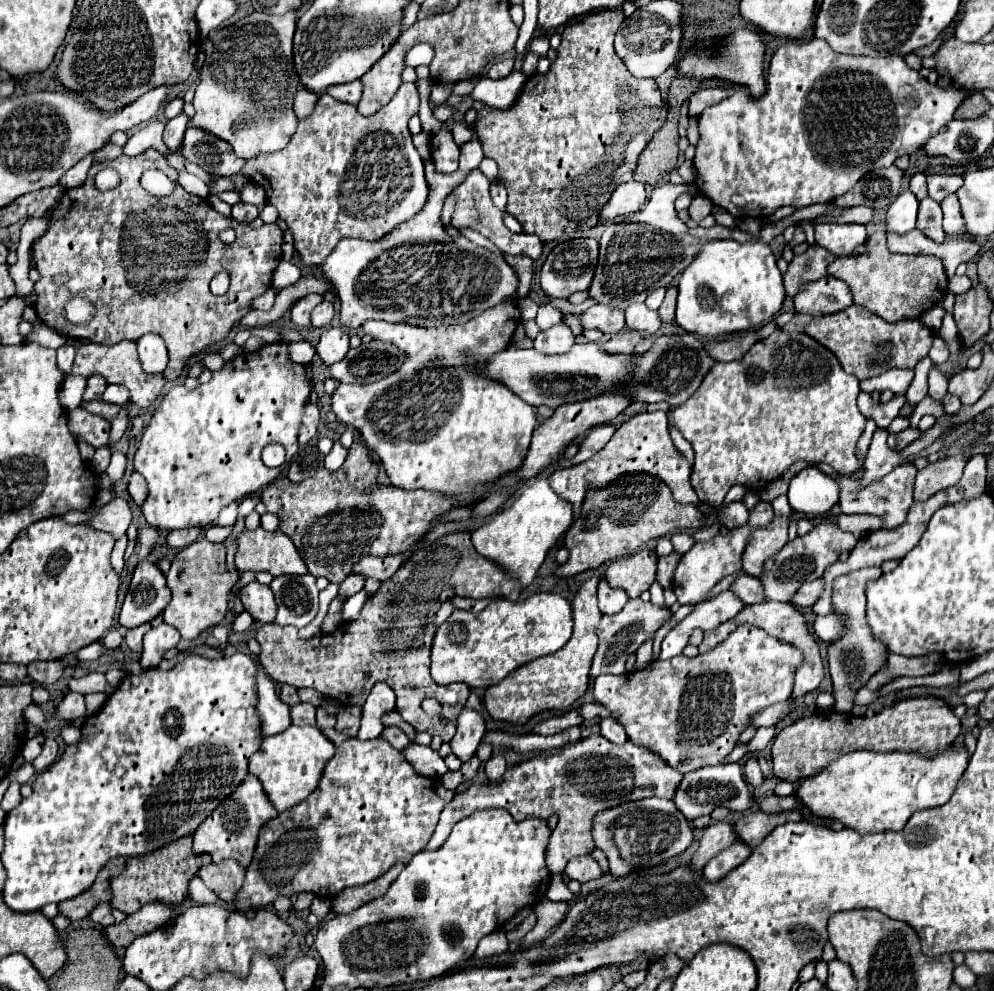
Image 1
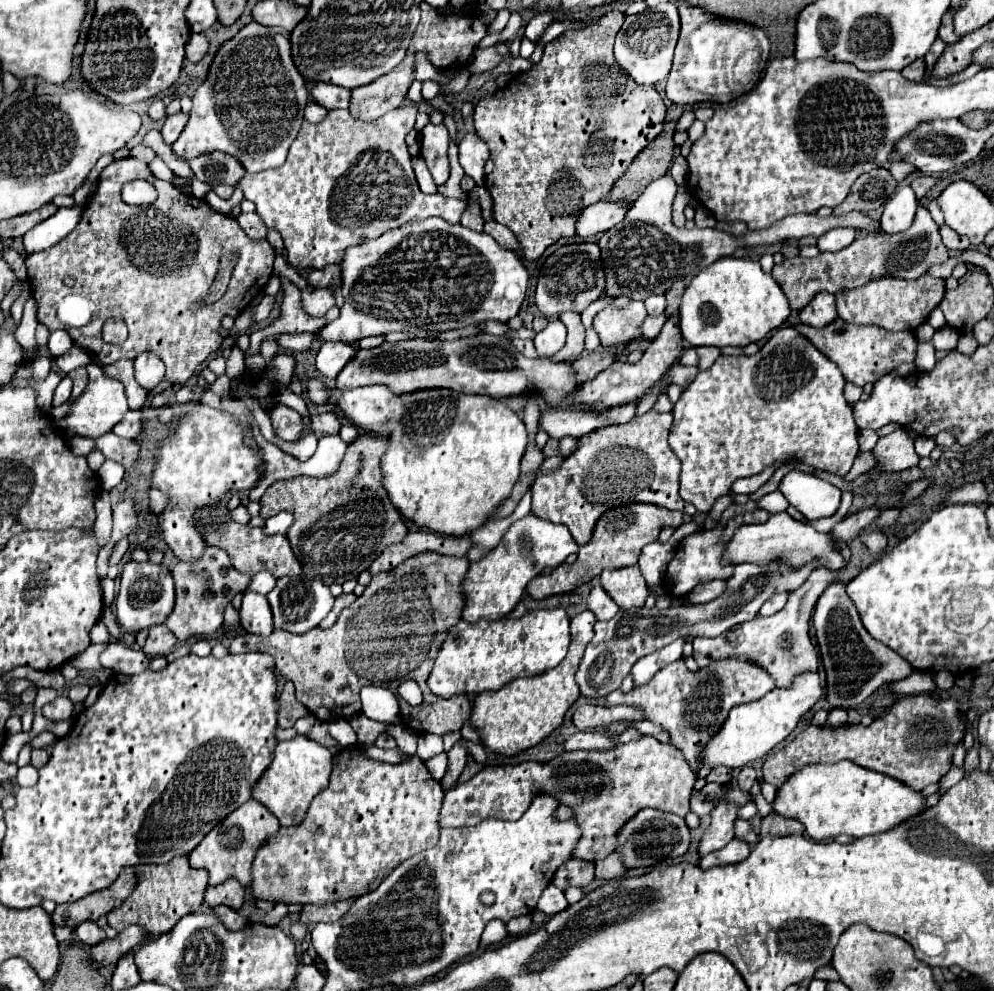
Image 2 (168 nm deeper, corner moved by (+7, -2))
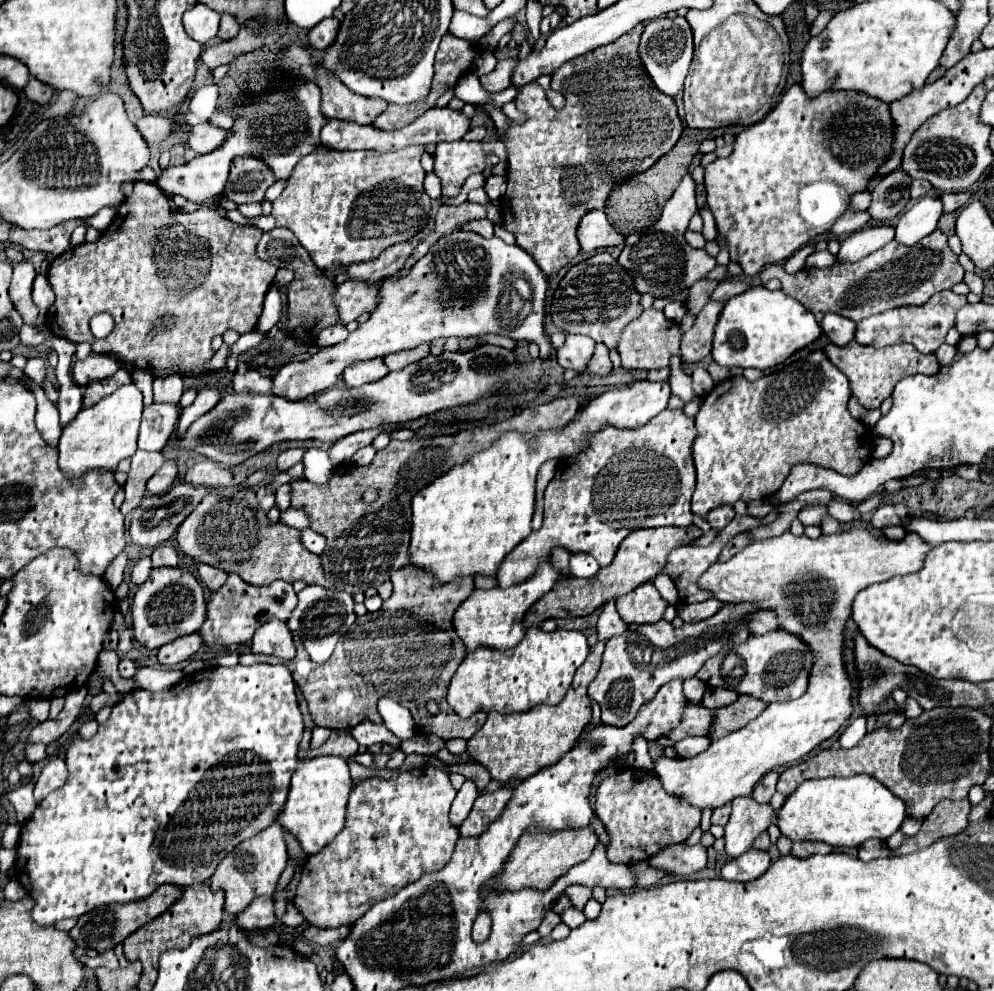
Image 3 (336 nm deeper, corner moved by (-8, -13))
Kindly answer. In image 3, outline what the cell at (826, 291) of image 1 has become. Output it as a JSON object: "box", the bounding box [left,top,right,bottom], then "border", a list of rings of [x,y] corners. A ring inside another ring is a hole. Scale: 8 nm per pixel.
{"box":[820,314,856,346],"border":[[[826,314],[820,326],[822,326],[822,332],[836,346],[846,346],[850,340],[854,340],[856,324],[850,318],[844,318],[840,314]]]}

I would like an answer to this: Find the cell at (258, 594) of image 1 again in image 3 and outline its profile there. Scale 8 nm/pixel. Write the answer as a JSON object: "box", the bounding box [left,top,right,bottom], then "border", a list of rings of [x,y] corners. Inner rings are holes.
{"box":[252,618,296,660],"border":[[[274,618],[272,622],[264,622],[264,626],[260,626],[252,638],[252,652],[276,656],[282,660],[294,658],[296,650],[286,622],[280,622],[278,618]]]}

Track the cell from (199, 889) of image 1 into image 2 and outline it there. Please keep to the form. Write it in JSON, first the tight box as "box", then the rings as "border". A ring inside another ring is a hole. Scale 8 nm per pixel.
{"box":[213,905,249,931],"border":[[[217,905],[217,907],[213,907],[213,911],[217,913],[217,917],[229,927],[229,929],[233,929],[233,931],[239,931],[241,927],[245,927],[247,923],[249,923],[249,919],[247,917],[243,917],[243,915],[239,915],[237,911],[229,911],[227,907],[223,907],[223,905]]]}

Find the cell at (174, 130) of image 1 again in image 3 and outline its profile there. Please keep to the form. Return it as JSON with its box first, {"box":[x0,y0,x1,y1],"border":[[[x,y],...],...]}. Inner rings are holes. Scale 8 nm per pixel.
{"box":[188,122,226,154],"border":[[[204,122],[204,124],[192,126],[192,130],[188,134],[188,146],[196,154],[208,154],[214,148],[218,148],[224,142],[224,138],[226,138],[226,130]]]}

